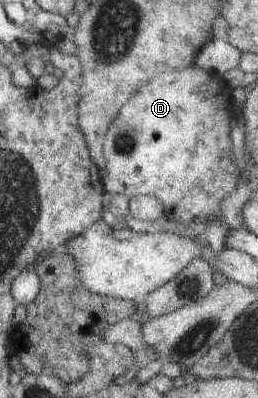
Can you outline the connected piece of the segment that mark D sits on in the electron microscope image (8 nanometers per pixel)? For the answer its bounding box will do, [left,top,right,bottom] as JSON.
[101,64,240,234]

